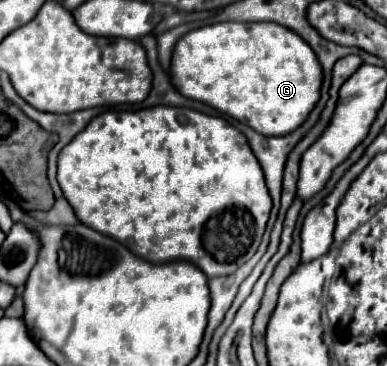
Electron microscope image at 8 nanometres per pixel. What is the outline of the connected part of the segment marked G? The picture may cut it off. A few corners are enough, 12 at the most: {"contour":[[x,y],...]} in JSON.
{"contour":[[226,21],[172,49],[170,81],[262,135],[320,99],[282,25]]}

